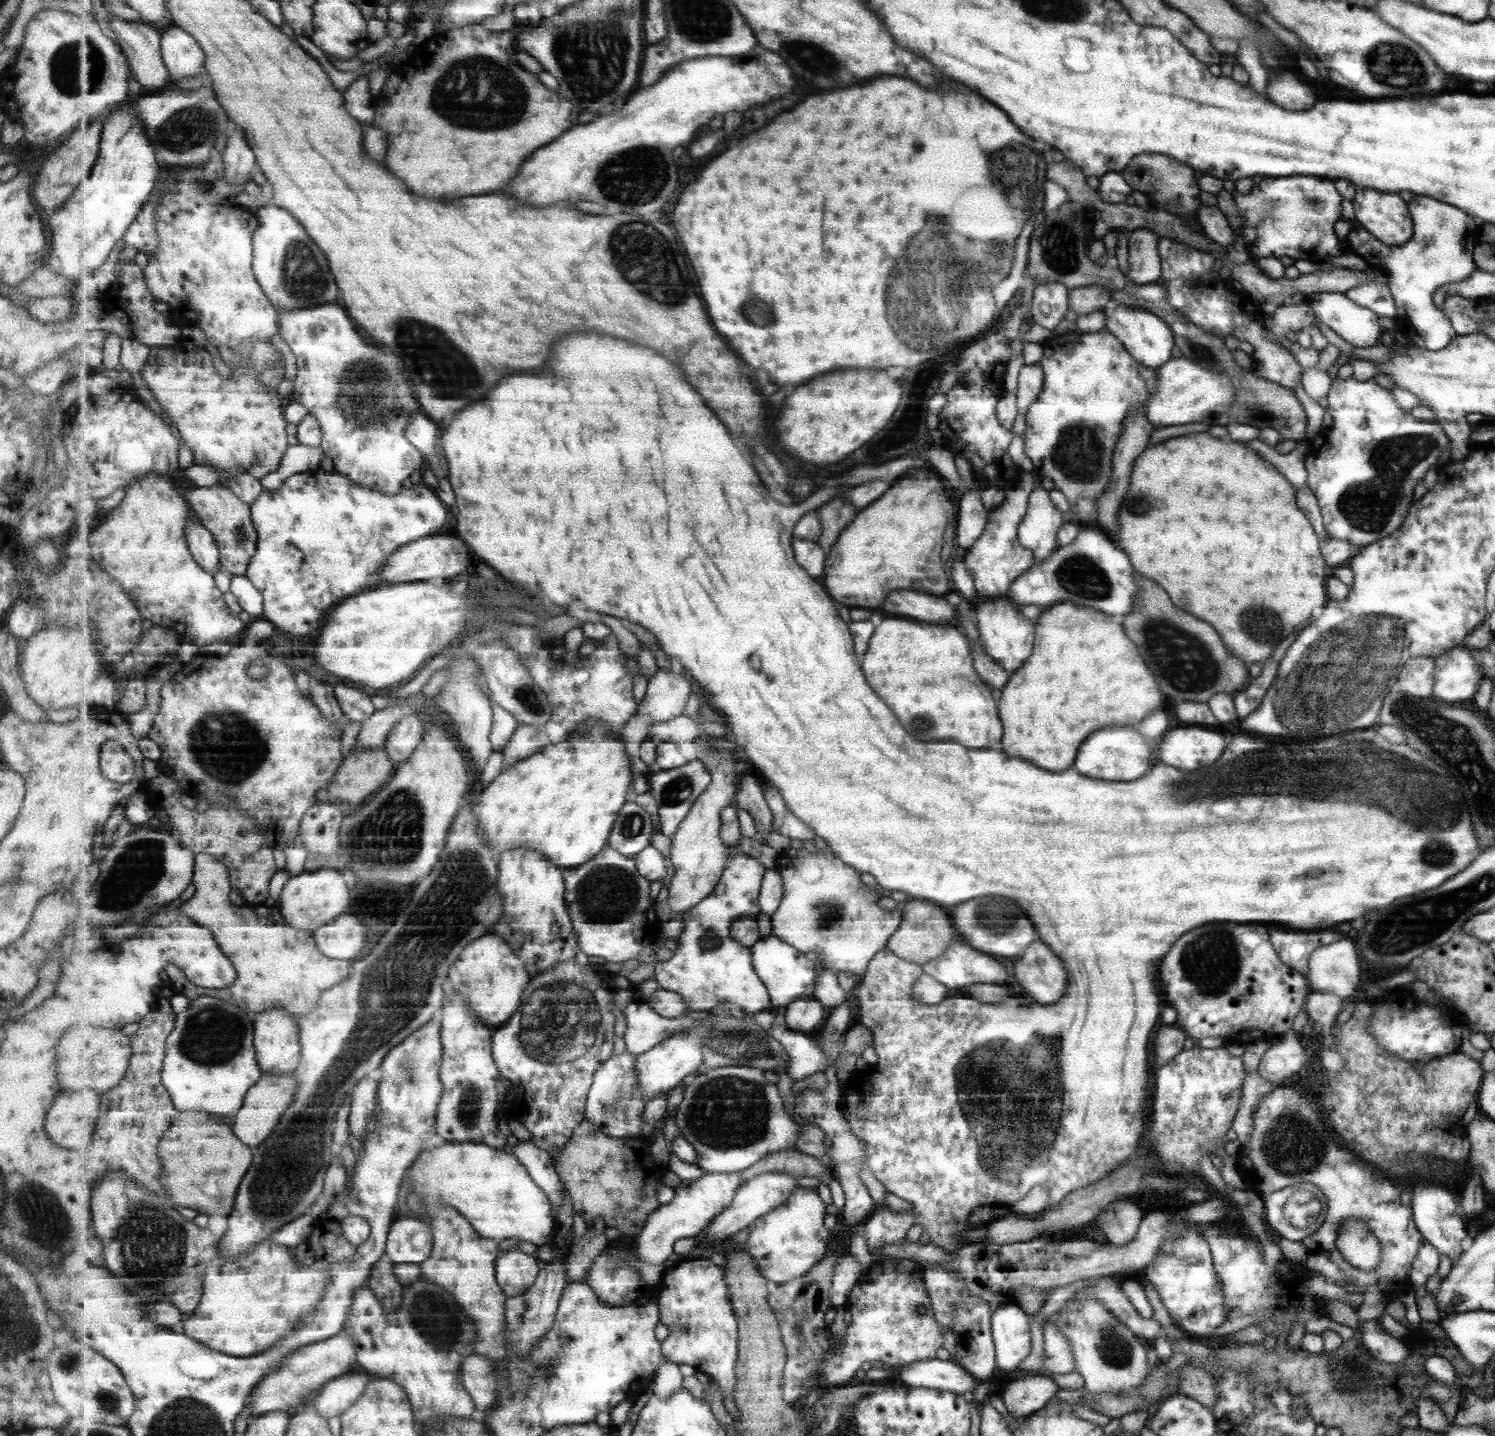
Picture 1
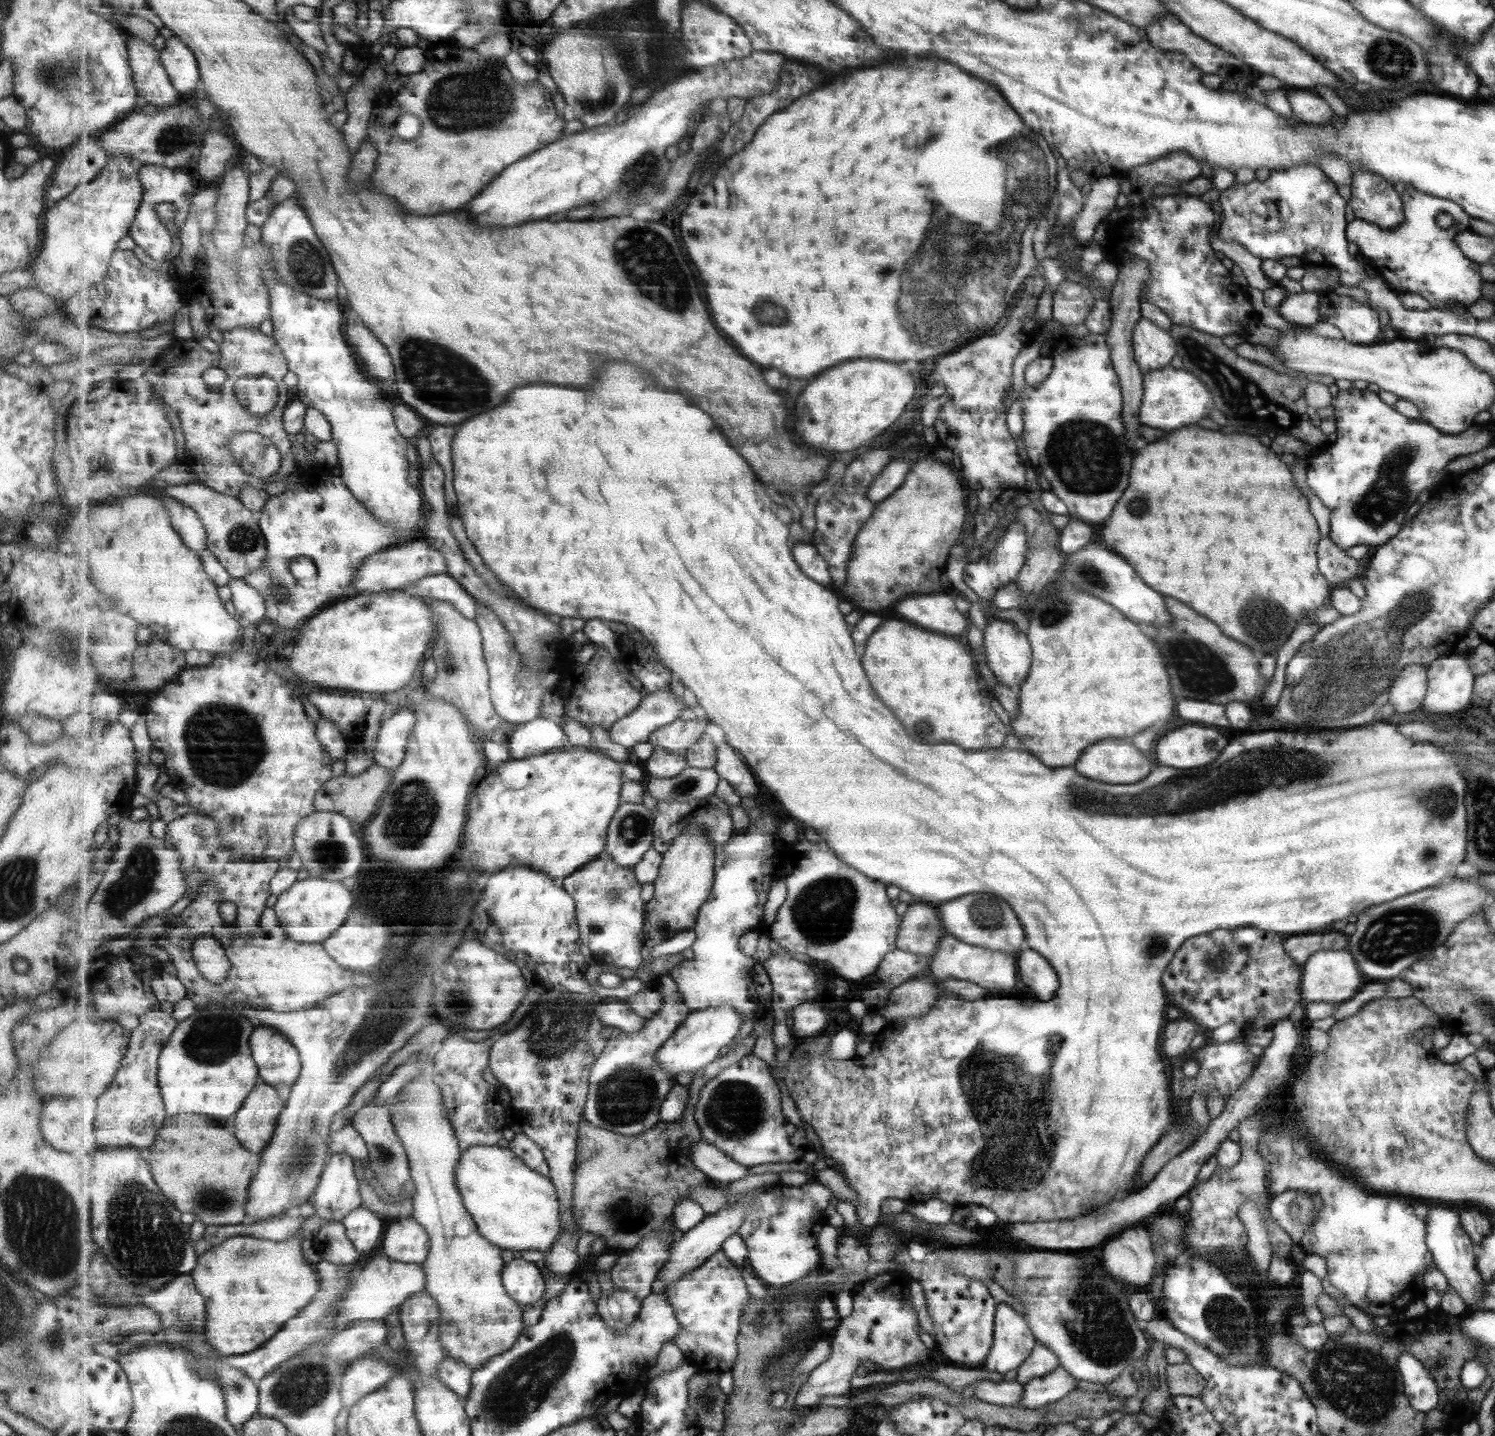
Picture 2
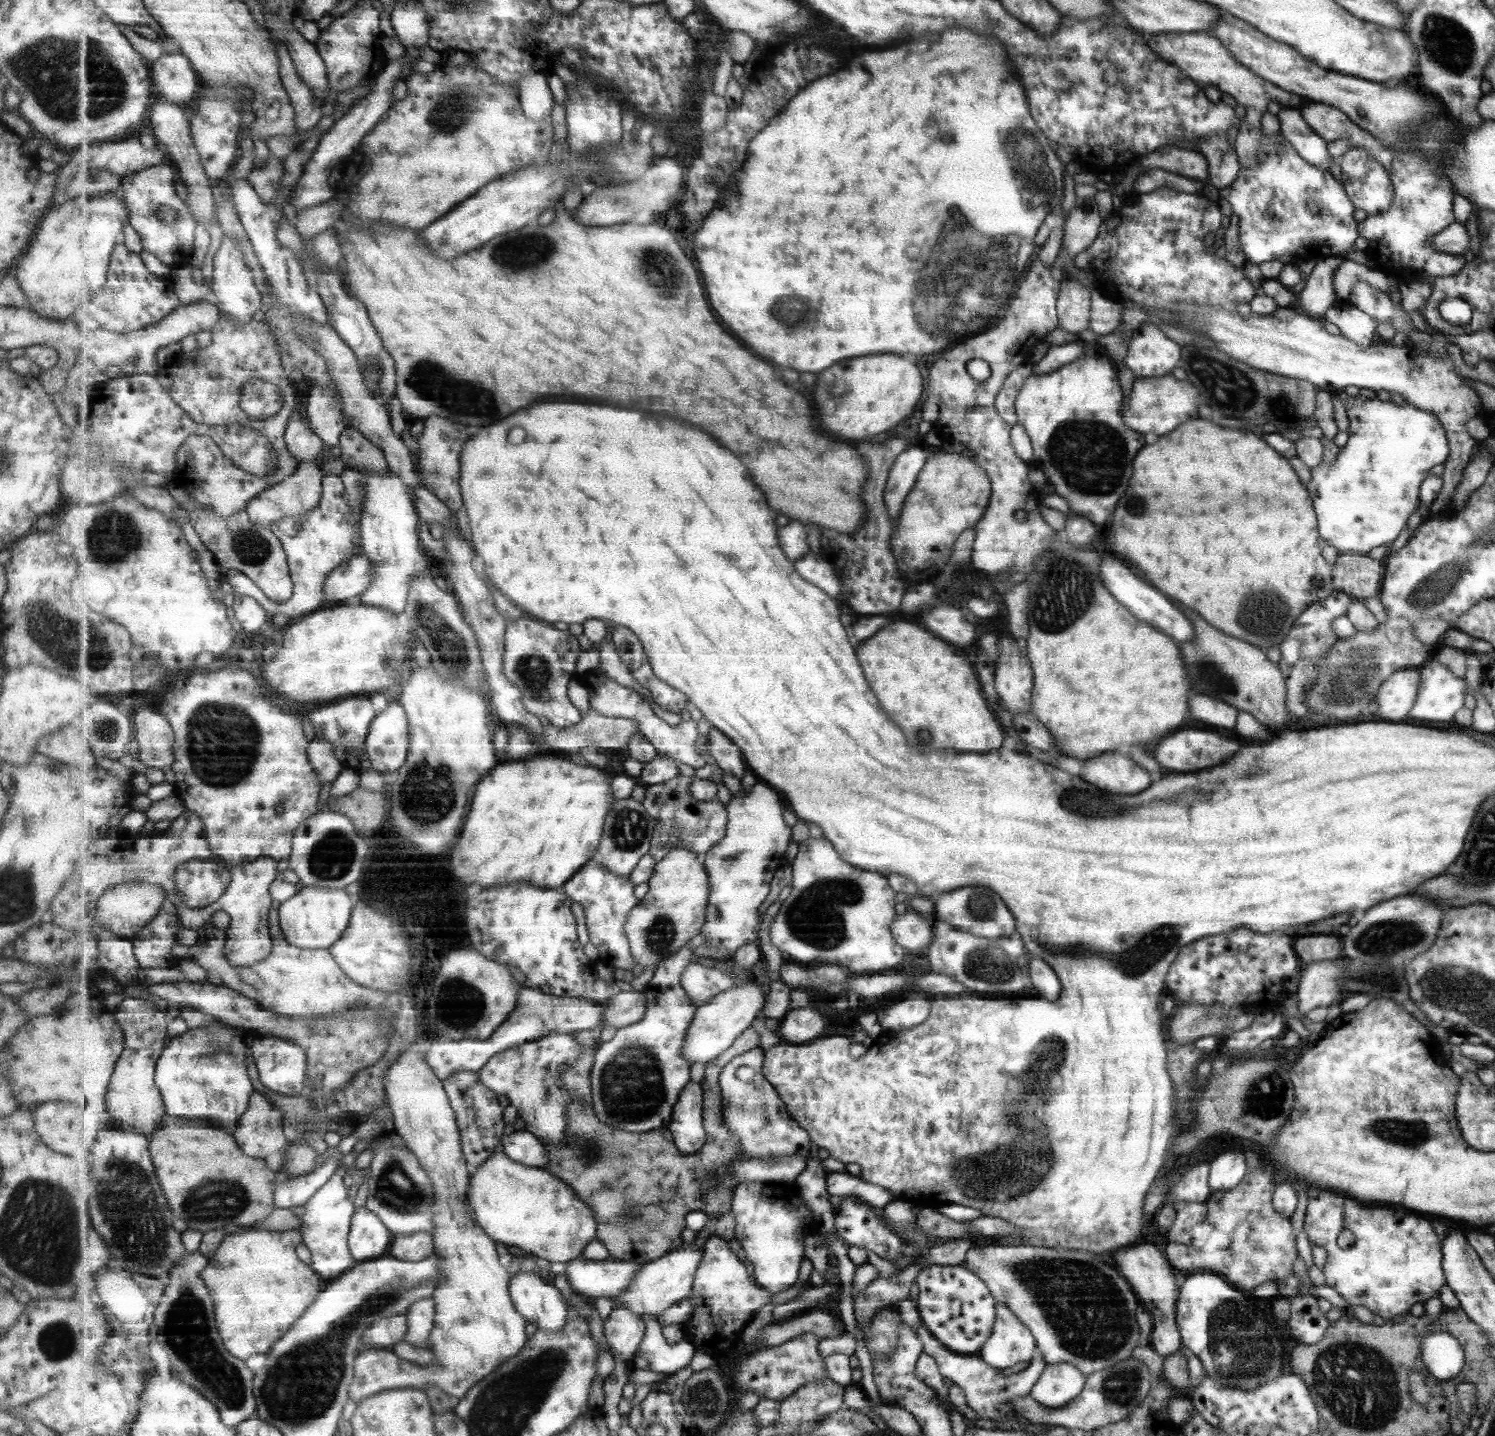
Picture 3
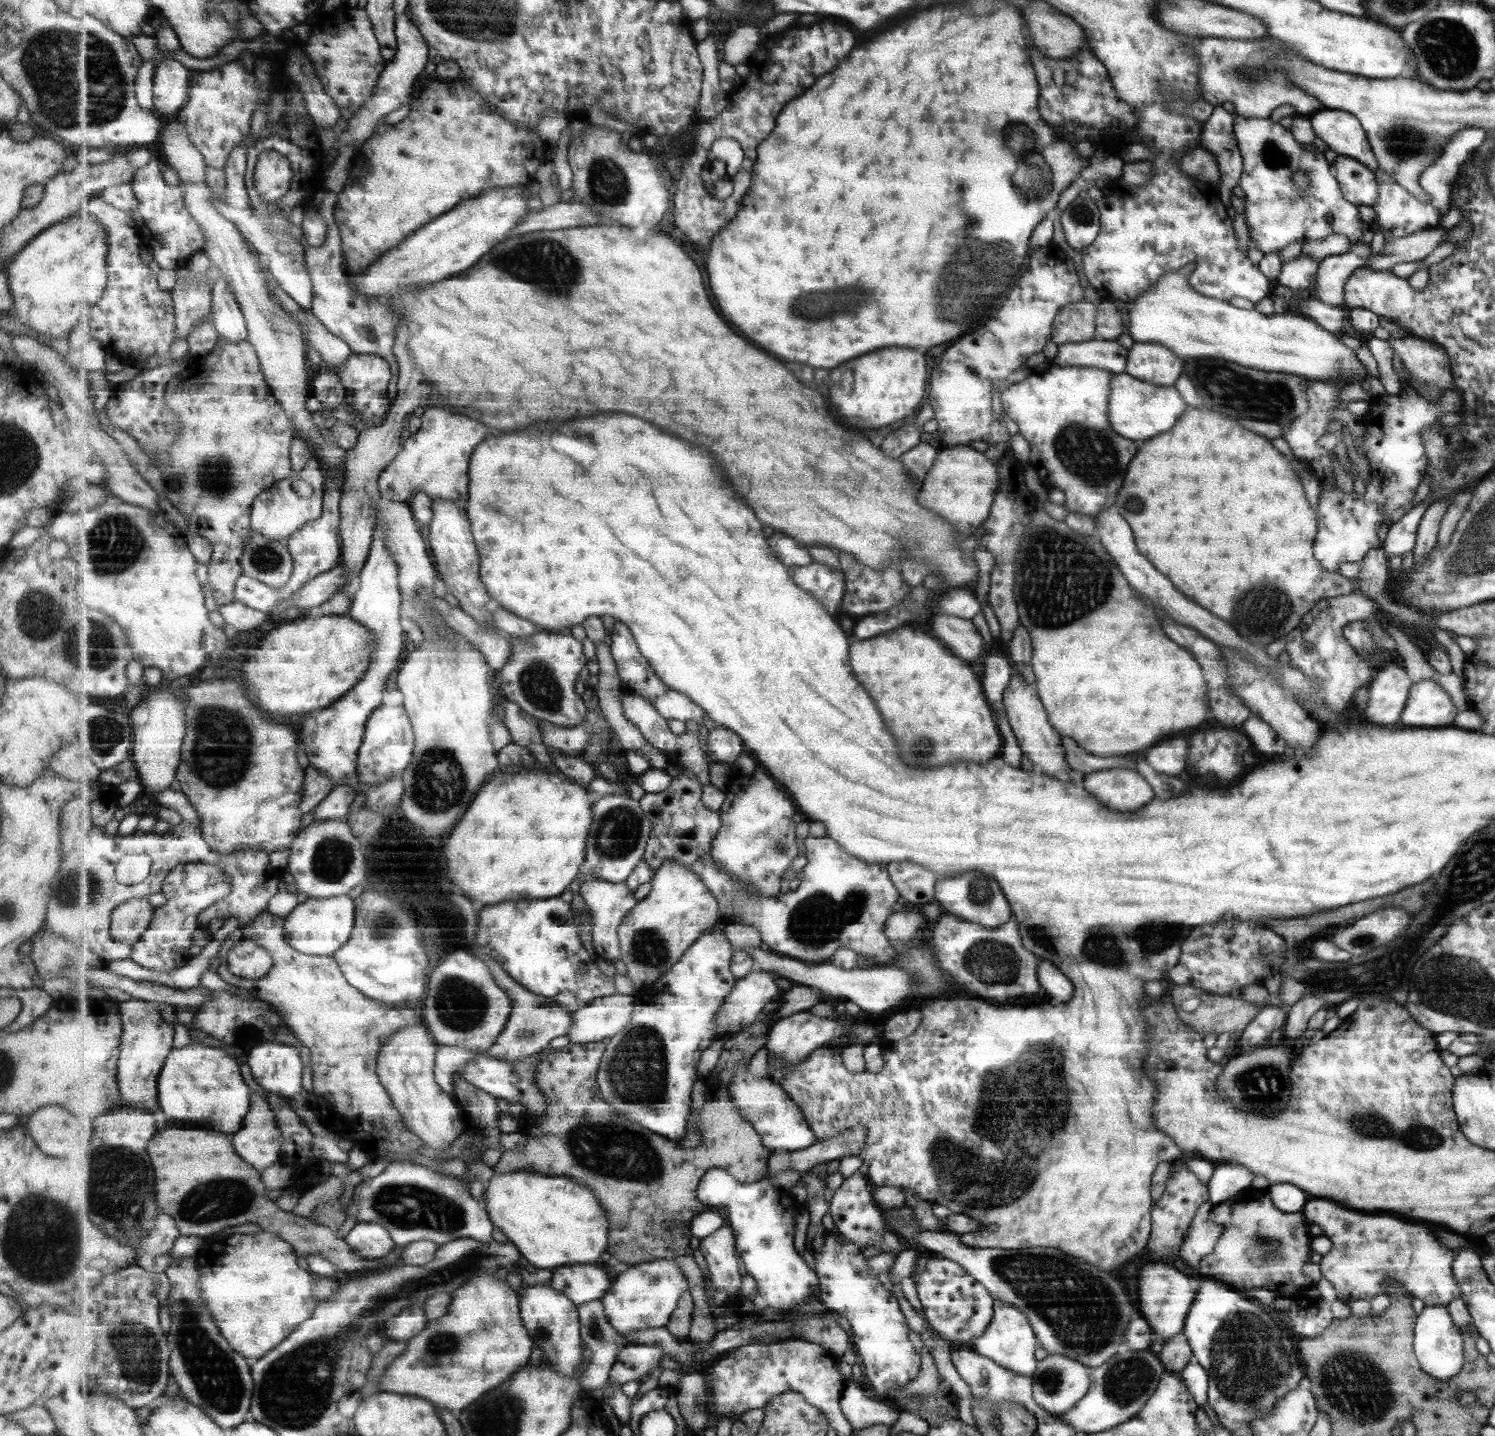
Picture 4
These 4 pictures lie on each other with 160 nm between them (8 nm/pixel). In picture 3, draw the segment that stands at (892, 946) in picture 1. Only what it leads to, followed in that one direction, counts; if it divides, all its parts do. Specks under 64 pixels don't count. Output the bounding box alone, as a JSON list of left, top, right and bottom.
[890,910,934,950]

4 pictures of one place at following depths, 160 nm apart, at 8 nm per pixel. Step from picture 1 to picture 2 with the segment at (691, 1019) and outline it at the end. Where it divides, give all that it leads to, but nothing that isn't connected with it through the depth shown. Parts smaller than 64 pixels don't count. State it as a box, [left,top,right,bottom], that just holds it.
[593,1002,647,1035]

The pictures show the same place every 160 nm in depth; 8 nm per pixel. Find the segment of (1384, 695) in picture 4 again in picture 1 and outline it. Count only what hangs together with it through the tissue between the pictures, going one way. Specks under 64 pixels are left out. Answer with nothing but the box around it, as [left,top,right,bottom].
[1394,657,1435,698]

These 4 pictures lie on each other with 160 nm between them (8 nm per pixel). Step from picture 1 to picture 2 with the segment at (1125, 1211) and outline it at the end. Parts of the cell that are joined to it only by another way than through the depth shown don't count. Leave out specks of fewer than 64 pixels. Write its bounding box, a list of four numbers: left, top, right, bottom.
[1101,1224,1155,1289]

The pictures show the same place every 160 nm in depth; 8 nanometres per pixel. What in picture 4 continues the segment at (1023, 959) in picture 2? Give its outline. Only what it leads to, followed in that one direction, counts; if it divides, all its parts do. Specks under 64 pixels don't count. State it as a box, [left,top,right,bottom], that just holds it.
[1037,961,1074,1005]

